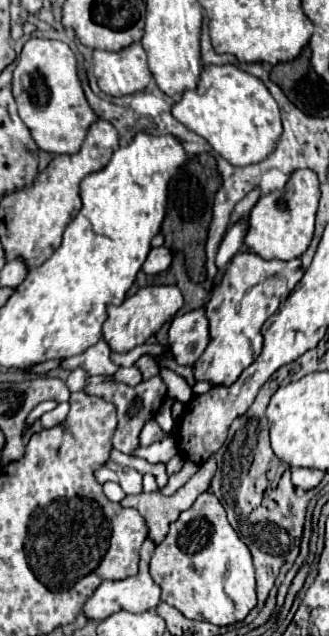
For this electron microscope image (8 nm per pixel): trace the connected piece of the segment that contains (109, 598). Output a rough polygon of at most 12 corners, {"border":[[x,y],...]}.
{"border":[[147,537],[135,577],[105,581],[83,605],[89,619],[159,605],[149,575],[155,543]]}

